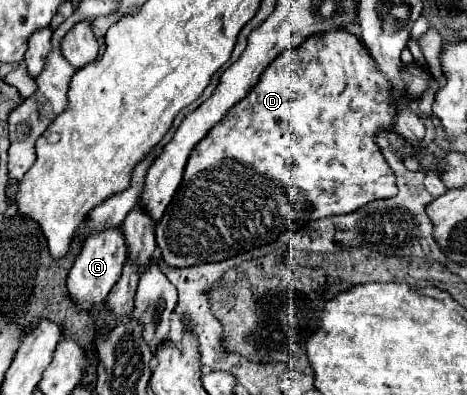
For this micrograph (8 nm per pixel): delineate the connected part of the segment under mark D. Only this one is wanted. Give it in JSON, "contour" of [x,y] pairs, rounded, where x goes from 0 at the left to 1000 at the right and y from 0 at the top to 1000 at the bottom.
{"contour":[[[717,76],[717,81],[696,81],[692,91],[666,91],[657,96],[640,122],[619,122],[615,132],[597,137],[576,172],[563,182],[555,213],[512,258],[495,284],[443,339],[435,365],[418,375],[405,395],[392,461],[379,476],[366,522],[358,522],[358,537],[349,542],[345,562],[332,572],[332,597],[336,597],[336,623],[345,628],[345,648],[358,673],[370,678],[392,678],[392,673],[413,673],[413,668],[435,668],[435,663],[473,663],[482,653],[499,653],[512,643],[525,643],[542,628],[559,628],[567,618],[589,613],[597,597],[636,587],[653,577],[653,567],[700,552],[700,547],[726,547],[726,542],[747,542],[760,537],[764,527],[812,506],[812,501],[837,501],[850,491],[846,471],[846,446],[824,410],[803,349],[812,334],[833,329],[850,304],[850,253],[837,233],[837,213],[829,192],[812,177],[803,152],[790,142],[790,127],[773,101],[739,76]]]}

